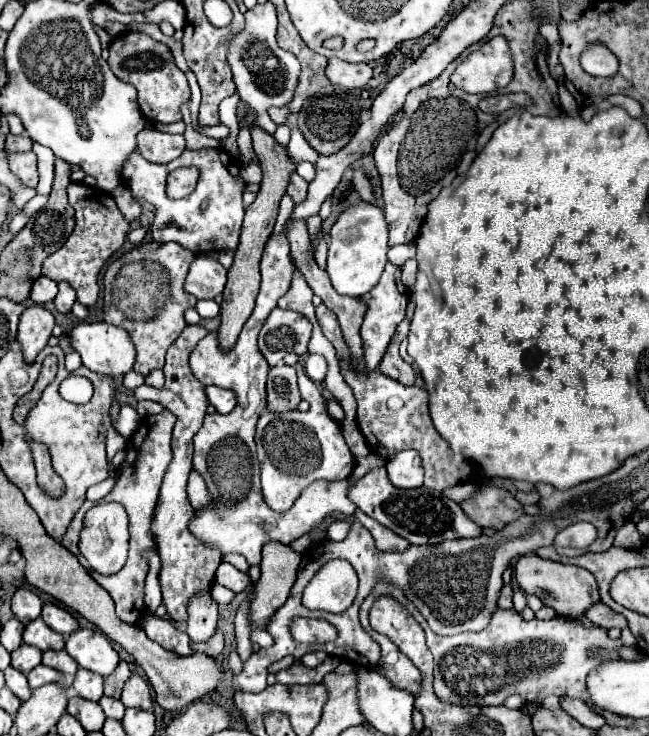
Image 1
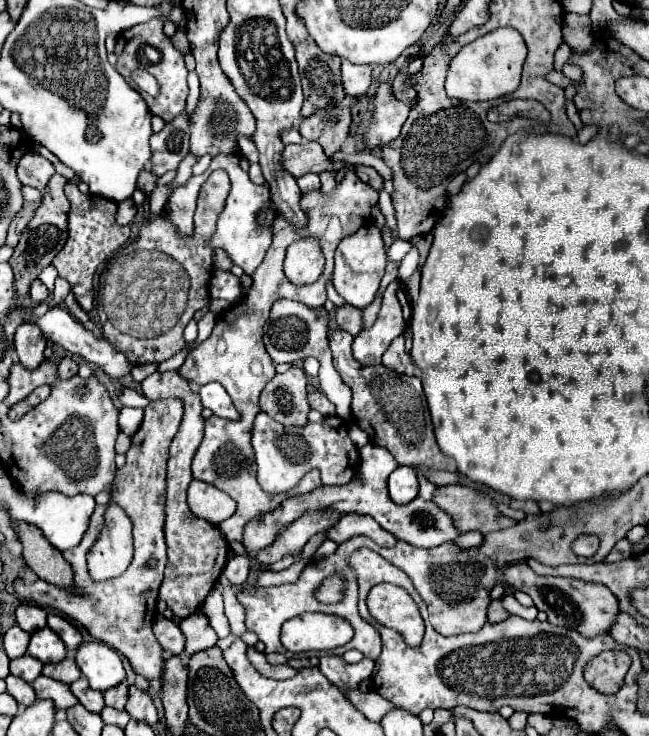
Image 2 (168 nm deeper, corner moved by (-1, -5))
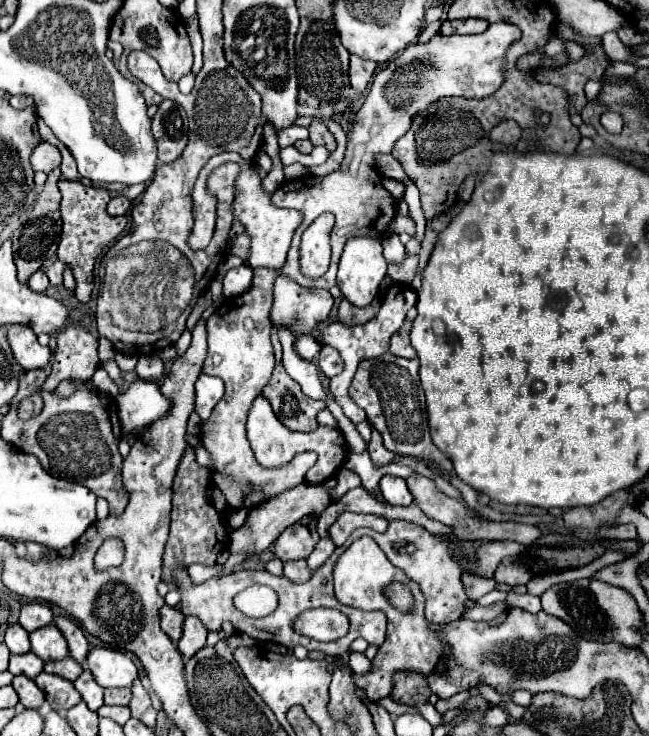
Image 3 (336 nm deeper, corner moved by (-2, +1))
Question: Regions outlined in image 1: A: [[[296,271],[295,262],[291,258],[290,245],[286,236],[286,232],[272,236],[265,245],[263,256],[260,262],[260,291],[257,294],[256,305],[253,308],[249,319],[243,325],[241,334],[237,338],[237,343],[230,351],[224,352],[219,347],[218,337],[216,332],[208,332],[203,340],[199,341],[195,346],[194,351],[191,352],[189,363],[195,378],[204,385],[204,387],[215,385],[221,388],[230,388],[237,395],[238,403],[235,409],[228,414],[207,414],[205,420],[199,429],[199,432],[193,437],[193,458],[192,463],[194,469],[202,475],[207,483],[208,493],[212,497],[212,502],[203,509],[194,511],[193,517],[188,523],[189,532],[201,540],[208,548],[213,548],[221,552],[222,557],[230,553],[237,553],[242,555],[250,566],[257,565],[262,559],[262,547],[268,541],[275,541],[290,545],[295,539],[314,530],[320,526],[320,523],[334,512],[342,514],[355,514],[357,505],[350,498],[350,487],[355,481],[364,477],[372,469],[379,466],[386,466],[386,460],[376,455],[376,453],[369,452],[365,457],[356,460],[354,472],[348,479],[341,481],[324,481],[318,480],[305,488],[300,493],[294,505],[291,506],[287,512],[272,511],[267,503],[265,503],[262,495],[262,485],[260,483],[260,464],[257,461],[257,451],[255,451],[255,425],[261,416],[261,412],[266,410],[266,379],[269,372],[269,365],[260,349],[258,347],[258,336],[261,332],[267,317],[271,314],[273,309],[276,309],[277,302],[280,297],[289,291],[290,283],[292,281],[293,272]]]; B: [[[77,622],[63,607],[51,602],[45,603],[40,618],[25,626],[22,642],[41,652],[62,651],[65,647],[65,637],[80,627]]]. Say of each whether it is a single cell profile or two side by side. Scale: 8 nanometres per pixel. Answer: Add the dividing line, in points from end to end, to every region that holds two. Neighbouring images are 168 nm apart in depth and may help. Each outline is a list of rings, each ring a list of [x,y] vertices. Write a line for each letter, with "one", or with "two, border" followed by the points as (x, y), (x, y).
A: one
B: two, border (40, 617), (50, 628), (59, 632), (64, 637)

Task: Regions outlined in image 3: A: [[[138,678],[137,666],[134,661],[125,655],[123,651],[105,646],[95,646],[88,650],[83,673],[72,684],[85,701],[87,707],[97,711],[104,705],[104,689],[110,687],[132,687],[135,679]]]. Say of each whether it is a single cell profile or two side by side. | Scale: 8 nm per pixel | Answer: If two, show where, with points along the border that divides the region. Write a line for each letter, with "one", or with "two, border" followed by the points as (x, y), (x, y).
A: two, border (85, 665), (93, 678), (104, 688)

